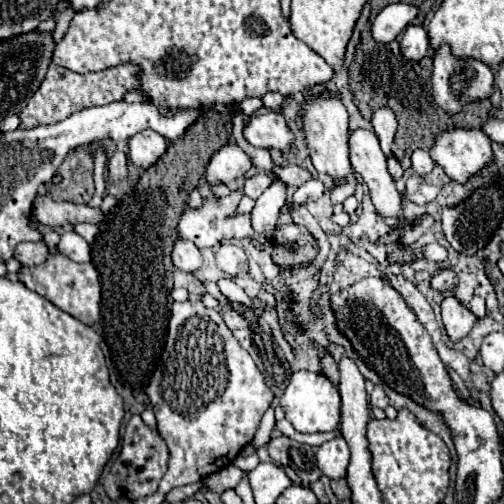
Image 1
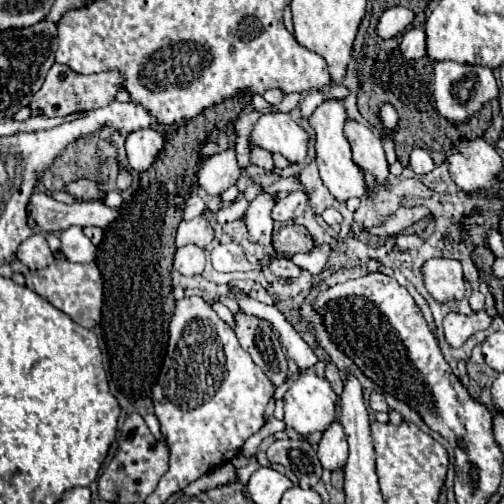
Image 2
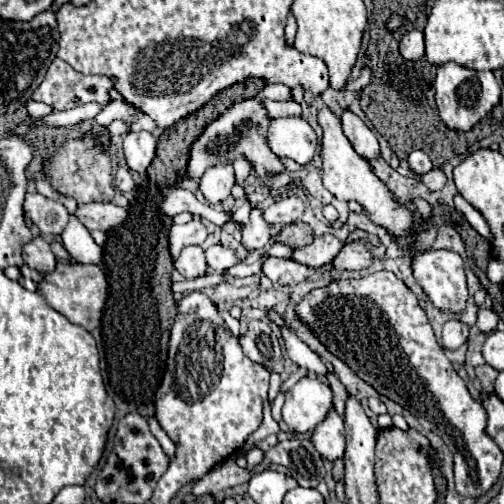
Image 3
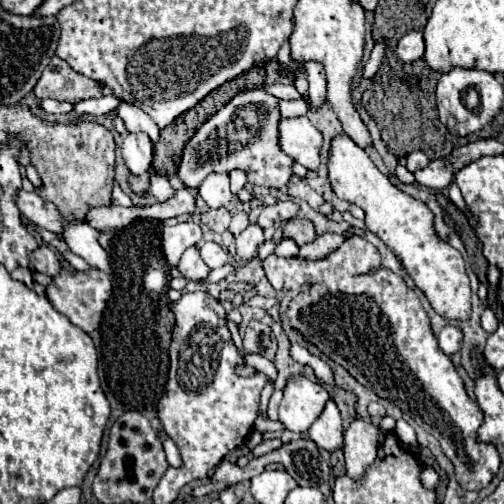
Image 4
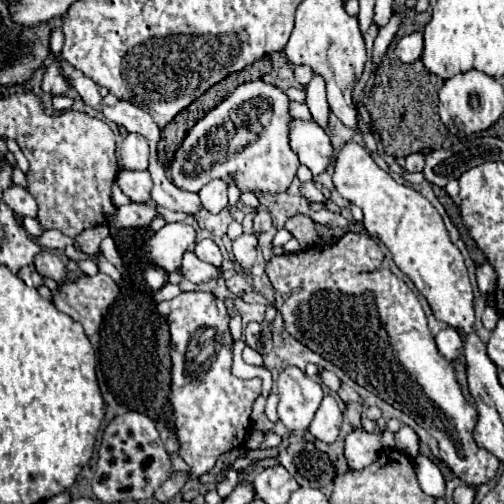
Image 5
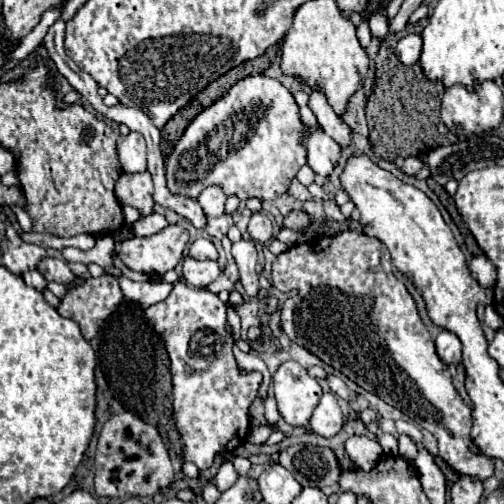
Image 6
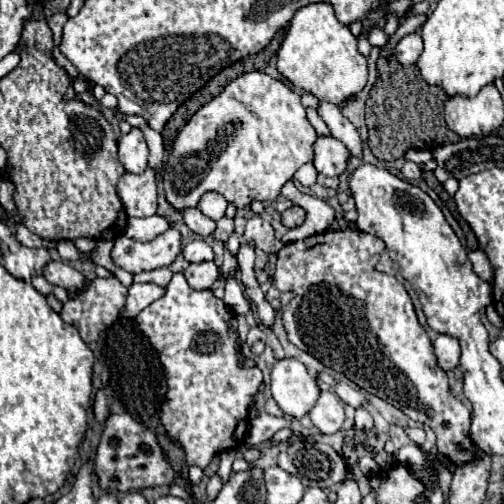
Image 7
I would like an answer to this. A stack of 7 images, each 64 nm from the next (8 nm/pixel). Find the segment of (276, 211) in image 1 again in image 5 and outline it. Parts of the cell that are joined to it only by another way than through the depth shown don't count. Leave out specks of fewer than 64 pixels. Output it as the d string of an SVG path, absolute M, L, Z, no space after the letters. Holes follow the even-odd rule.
M256 232L242 234L240 238L234 240L234 260L240 266L250 268L254 264L254 258L256 258L256 246L258 246L258 234Z

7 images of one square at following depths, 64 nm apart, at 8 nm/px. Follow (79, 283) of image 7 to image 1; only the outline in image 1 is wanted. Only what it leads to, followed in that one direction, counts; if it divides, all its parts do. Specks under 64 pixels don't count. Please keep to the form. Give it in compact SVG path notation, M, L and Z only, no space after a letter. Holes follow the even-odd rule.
M24 242L24 244L18 244L16 246L16 252L14 252L14 258L24 264L24 266L36 266L36 264L42 264L48 256L48 248L44 242Z

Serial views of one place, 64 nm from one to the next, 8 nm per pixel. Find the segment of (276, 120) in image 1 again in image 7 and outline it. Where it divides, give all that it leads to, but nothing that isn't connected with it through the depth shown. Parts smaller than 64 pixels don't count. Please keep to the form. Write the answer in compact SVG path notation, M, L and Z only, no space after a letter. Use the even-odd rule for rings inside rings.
M318 136L316 144L314 144L312 164L318 170L318 174L338 176L344 172L348 156L350 156L350 152L346 150L346 146L342 142L338 142L332 136Z

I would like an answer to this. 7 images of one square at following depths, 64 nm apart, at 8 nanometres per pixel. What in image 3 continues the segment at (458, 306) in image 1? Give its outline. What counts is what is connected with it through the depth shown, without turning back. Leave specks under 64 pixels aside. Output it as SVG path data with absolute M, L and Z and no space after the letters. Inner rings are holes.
M480 308L478 310L478 318L476 318L476 328L480 332L492 332L498 324L498 316L492 312L492 310L484 310ZM448 320L444 324L442 344L448 350L458 350L468 340L468 334L470 334L470 326L468 324L464 324L462 320Z

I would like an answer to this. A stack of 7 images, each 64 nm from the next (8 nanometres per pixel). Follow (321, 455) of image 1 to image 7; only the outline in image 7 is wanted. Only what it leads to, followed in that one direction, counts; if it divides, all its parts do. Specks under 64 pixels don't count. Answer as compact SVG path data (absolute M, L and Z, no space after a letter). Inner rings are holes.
M324 390L316 406L310 410L310 420L322 434L336 434L344 422L344 408L340 398L334 392Z

